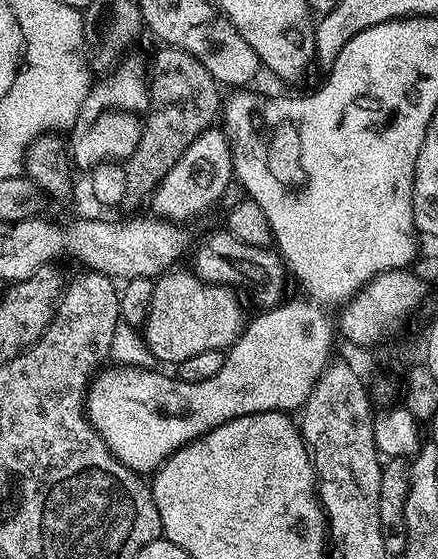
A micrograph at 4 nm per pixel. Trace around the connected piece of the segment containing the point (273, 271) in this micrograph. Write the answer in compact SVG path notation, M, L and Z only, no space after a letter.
M226 230L209 233L196 246L193 272L206 284L216 284L222 288L234 290L244 297L247 295L256 304L256 309L259 310L278 308L280 304L284 303L285 295L283 296L283 287L286 286L287 280L289 284L289 273L283 263L283 257L279 255L278 251L271 248L262 248L261 246L245 246L245 242L239 241L238 238L233 238L233 234Z

